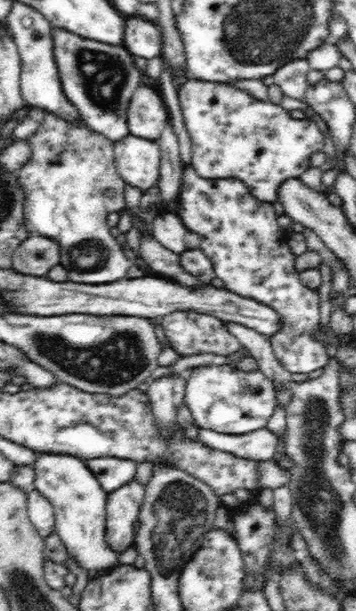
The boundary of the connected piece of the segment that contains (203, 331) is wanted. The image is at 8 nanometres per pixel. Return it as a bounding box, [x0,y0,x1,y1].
[161,311,242,358]

